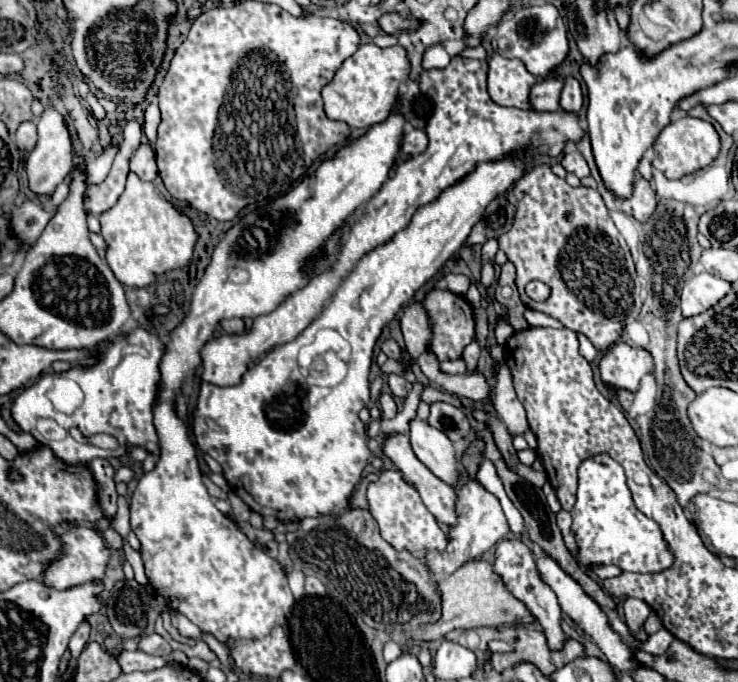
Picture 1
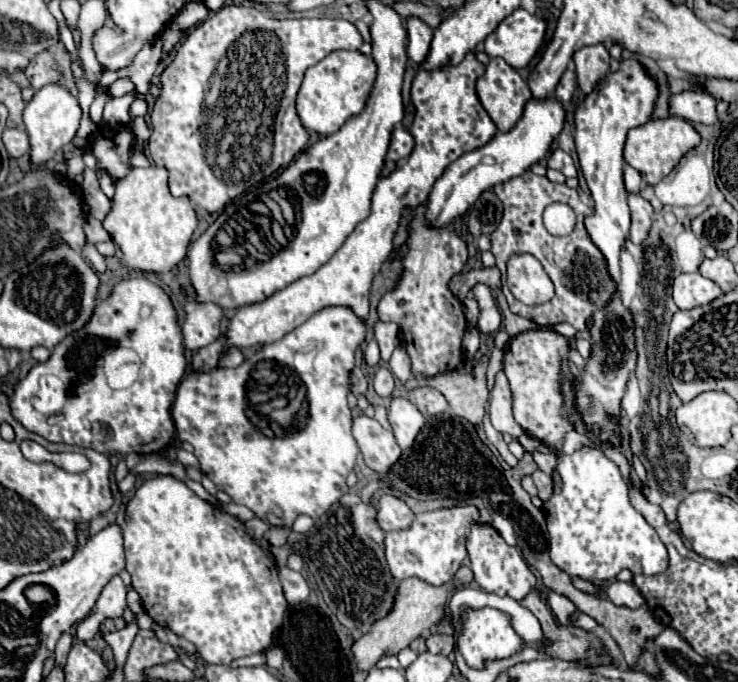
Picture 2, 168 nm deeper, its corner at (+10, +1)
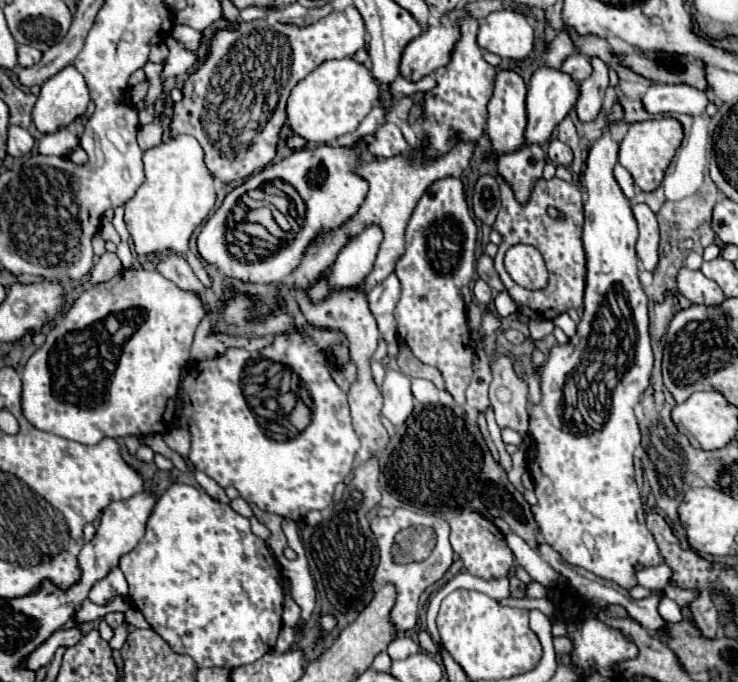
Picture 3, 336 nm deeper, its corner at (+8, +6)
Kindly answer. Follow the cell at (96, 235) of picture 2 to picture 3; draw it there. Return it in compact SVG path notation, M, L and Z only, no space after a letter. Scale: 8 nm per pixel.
M102 222L102 226L100 226L100 236L104 238L104 240L112 240L114 244L120 244L120 236L118 236L118 232L114 230L114 226L112 226L112 222Z

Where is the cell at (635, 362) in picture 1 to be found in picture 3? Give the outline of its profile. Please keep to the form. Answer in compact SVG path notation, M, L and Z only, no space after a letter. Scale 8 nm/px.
M558 314L558 318L554 318L552 322L554 322L556 326L560 326L566 336L574 336L574 334L576 334L576 322L574 322L568 314Z

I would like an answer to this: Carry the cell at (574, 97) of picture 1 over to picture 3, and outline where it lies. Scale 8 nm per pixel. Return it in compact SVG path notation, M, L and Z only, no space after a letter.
M572 54L568 56L564 62L562 62L562 70L572 74L572 78L576 82L582 82L586 80L590 74L592 74L592 64L586 56L580 56L580 54Z

